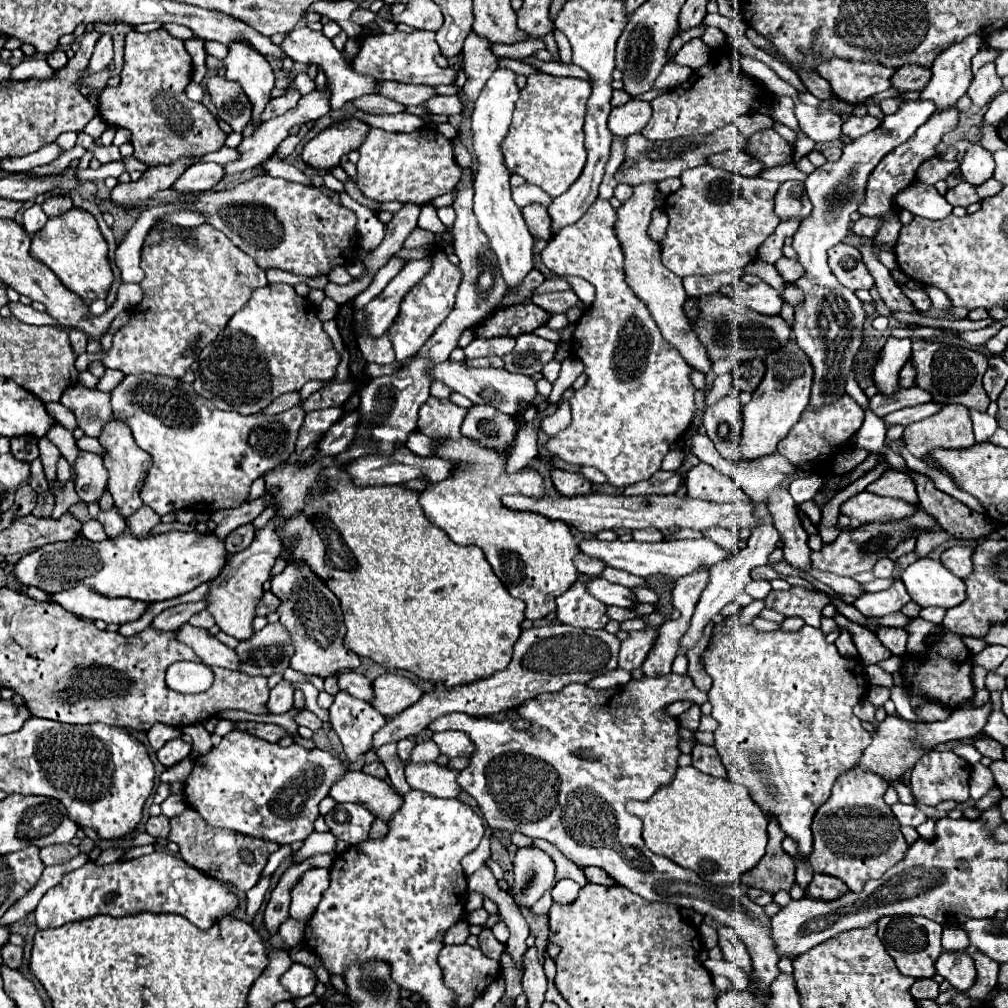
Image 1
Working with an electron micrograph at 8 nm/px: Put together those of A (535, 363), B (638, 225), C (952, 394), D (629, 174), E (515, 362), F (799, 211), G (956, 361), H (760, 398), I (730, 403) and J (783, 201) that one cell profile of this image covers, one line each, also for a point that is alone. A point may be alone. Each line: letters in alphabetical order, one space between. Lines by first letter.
A E
B
C G
D
F J
H
I

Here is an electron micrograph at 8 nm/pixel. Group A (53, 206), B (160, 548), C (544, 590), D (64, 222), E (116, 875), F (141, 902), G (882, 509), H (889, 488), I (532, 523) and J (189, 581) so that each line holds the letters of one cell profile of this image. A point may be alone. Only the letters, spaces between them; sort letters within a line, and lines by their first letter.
A
B J
C I
D
E F
G
H

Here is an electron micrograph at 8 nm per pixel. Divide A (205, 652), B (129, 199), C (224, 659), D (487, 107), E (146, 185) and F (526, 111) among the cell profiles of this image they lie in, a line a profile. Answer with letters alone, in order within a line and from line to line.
A C
B E
D
F

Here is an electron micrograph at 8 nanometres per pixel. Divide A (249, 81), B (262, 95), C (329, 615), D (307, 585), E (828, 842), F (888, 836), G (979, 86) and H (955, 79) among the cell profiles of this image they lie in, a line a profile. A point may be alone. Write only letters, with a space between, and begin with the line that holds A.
A B
C D
E F
G
H

